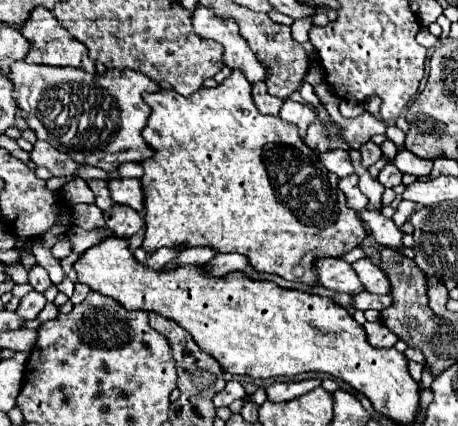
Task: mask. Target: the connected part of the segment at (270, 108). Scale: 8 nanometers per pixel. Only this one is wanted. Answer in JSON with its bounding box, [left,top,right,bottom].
[252,82,282,116]

